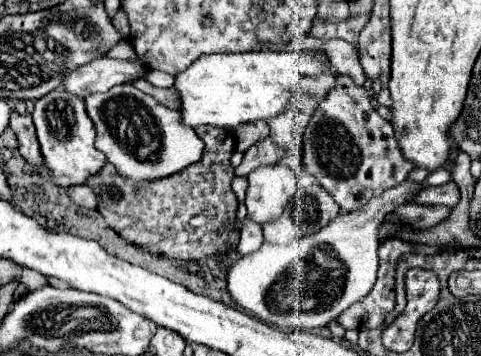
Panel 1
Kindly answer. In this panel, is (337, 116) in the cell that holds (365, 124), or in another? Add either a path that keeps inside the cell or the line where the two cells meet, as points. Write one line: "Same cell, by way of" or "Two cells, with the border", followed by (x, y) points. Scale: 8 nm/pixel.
Same cell, by way of (360, 125)

